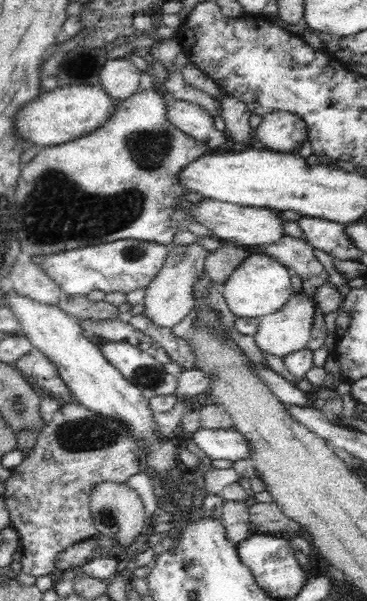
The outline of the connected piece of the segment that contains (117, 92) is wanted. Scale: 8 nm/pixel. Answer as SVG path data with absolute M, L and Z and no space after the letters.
M127 57L107 59L98 72L97 82L113 99L124 101L139 90L141 72Z

